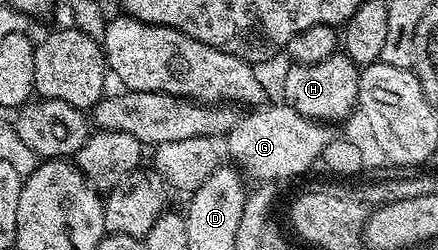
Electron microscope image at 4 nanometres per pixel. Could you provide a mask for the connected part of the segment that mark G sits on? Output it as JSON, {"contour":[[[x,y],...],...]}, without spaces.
{"contour":[[[287,105],[280,107],[261,106],[253,115],[237,118],[234,129],[228,132],[226,142],[228,151],[232,154],[231,162],[245,176],[253,175],[256,181],[279,181],[278,179],[292,179],[295,175],[304,175],[312,162],[319,160],[327,145],[334,138],[333,128],[314,119],[307,119],[302,113]]]}

